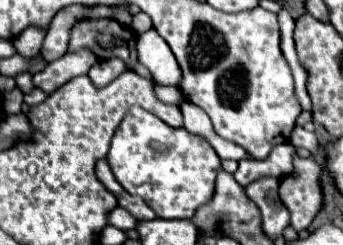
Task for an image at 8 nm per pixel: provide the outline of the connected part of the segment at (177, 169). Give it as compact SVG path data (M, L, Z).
M129 109L123 117L119 129L113 135L111 149L107 153L107 163L115 179L133 195L139 195L161 219L191 219L197 207L209 203L215 195L215 179L221 169L221 159L205 141L205 137L189 133L185 127L171 127L153 113L145 109Z

